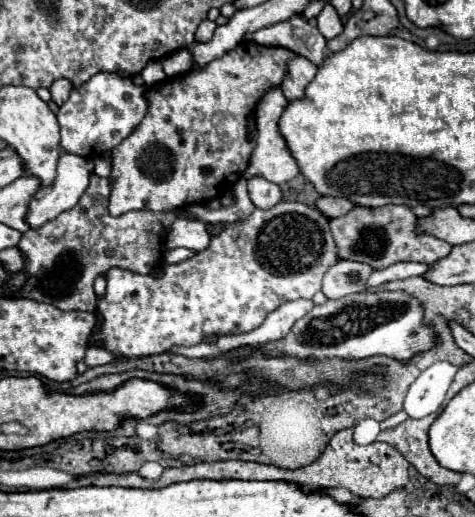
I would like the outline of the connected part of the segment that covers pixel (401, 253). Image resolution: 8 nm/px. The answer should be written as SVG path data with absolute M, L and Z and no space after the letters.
M355 206L345 216L329 220L331 234L337 244L339 260L353 260L369 264L373 270L383 270L395 262L411 260L431 264L433 260L445 258L451 246L431 234L421 234L417 230L417 216L409 206L383 206L383 208L363 208Z

